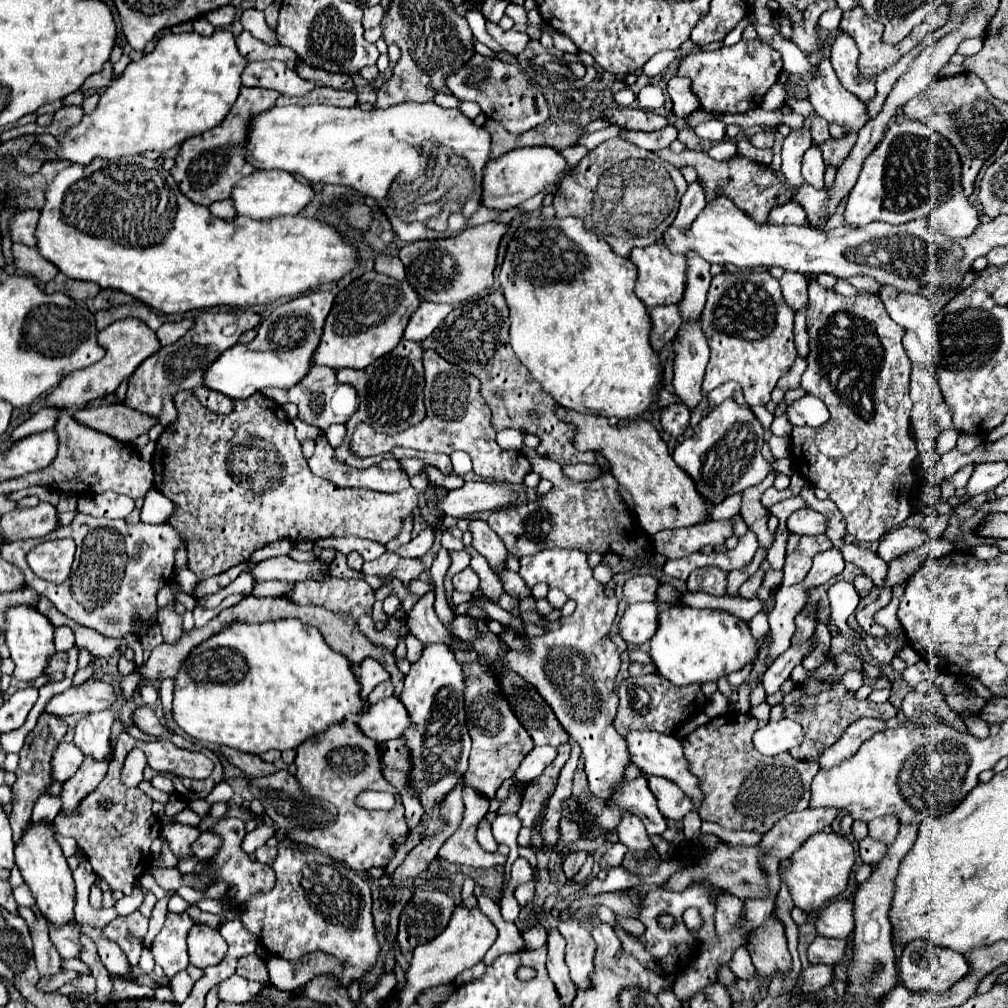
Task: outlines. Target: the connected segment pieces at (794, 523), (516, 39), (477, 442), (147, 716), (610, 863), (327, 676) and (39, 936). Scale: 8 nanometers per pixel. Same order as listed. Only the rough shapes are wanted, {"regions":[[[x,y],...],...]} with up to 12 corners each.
{"regions":[[[807,509],[791,513],[789,531],[819,535],[827,525],[825,515]],[[487,21],[489,35],[511,55],[527,49],[531,37],[523,31],[503,31]],[[423,353],[421,425],[397,437],[359,425],[361,457],[395,445],[471,455],[479,477],[523,483],[531,465],[503,451],[473,375]],[[147,705],[133,713],[141,731],[161,737],[169,731]],[[613,843],[603,853],[599,867],[609,869],[621,865],[627,847]],[[299,619],[197,645],[173,715],[197,741],[297,749],[369,711]],[[33,909],[31,927],[37,971],[41,977],[61,973],[61,955],[49,939],[47,919]]]}

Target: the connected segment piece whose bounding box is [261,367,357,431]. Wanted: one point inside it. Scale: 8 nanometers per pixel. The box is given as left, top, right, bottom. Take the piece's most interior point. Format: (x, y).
(322, 400)

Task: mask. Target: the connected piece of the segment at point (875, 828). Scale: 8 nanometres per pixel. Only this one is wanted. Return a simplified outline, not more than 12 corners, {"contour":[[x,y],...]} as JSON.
{"contour":[[895,817],[869,823],[869,837],[891,845],[899,833]]}

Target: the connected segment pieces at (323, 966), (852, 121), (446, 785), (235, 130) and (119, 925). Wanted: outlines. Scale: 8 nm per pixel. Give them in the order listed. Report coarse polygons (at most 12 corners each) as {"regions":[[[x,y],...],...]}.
{"regions":[[[317,951],[298,962],[269,957],[271,985],[295,991],[343,964]],[[829,59],[805,89],[815,113],[855,131],[869,121],[863,101],[839,83]],[[427,643],[399,697],[413,719],[411,783],[423,837],[469,767],[465,679],[449,645]],[[243,87],[215,129],[181,145],[171,175],[209,207],[257,171],[245,161],[251,119],[273,89]],[[136,910],[103,929],[133,967],[143,949],[149,919]]]}

